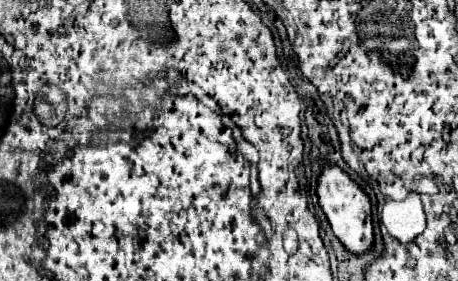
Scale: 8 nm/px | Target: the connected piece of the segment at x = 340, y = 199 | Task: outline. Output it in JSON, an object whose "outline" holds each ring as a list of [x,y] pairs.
{"outline":[[[326,166],[320,180],[316,194],[320,198],[320,206],[332,226],[334,236],[342,242],[342,246],[356,256],[362,256],[374,248],[374,228],[372,228],[372,216],[370,216],[370,200],[362,192],[362,188],[348,178],[340,168]]]}

